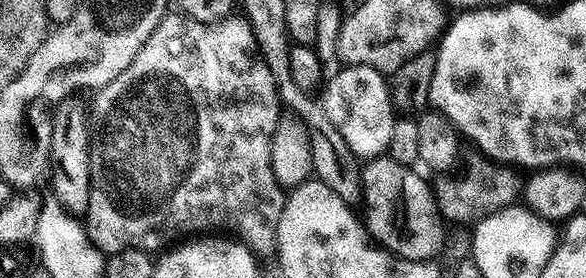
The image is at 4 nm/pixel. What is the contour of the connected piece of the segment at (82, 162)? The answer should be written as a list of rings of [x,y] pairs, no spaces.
[[[70,96],[54,106],[53,127],[51,128],[51,182],[52,197],[58,204],[74,216],[84,215],[91,200],[91,139],[89,137],[90,107],[78,96]]]

